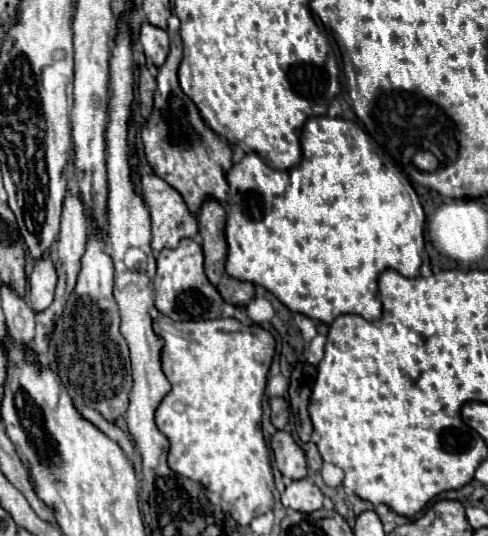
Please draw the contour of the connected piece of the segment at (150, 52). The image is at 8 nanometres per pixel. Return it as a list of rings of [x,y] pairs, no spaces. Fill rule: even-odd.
[[[144,22],[138,40],[144,48],[146,58],[150,58],[154,62],[154,66],[162,66],[166,56],[168,56],[168,34],[166,34],[166,30]]]

